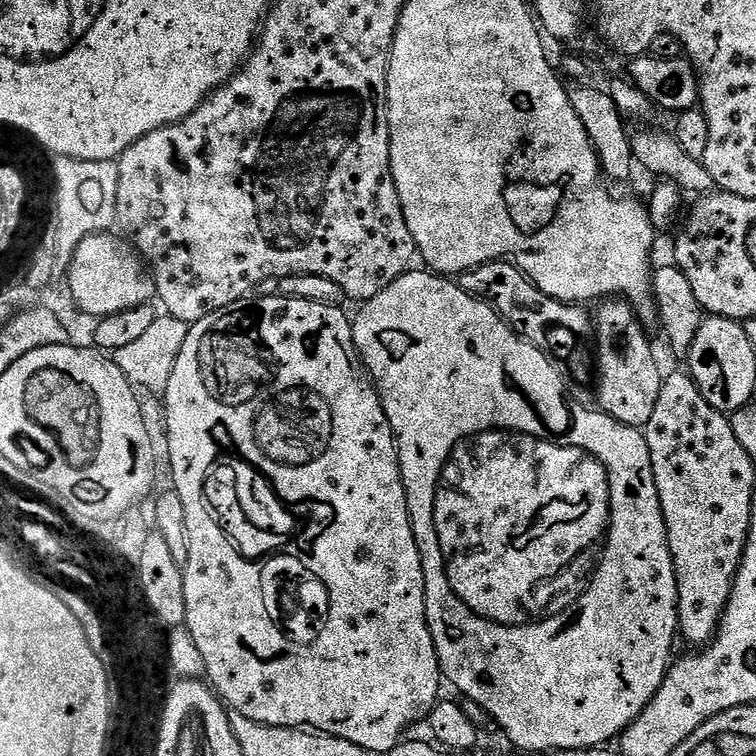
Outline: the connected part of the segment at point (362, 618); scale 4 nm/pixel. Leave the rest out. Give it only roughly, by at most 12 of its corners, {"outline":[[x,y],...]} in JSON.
{"outline":[[343,307],[191,325],[186,627],[254,722],[383,754],[441,699]]}

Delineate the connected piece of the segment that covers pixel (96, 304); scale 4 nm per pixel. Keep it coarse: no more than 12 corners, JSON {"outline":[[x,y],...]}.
{"outline":[[112,234],[87,236],[66,283],[99,318],[153,299],[141,257]]}

